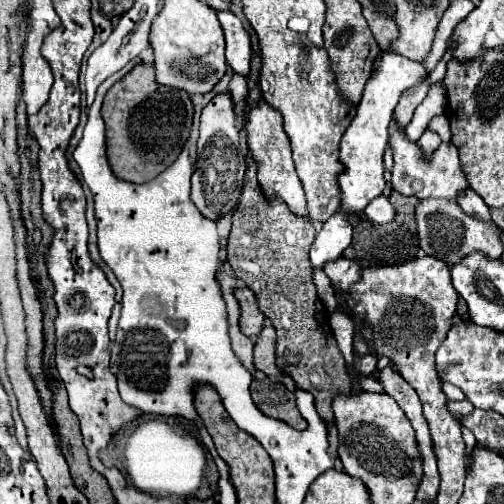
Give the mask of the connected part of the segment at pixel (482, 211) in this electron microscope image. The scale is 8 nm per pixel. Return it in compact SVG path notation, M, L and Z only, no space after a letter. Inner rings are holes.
M466 190L466 192L458 198L458 204L460 204L460 208L462 208L468 216L478 218L478 220L482 220L482 222L492 222L490 210L488 210L486 202L484 202L476 192Z

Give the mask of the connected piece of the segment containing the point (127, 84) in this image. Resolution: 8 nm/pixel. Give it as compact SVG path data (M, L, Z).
M154 64L134 66L106 94L102 118L106 122L108 162L122 180L142 184L166 170L180 154L190 136L194 104L190 94L180 88L168 88L156 82Z

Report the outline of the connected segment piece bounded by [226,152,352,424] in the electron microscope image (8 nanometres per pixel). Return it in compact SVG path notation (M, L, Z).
M246 154L246 178L244 178L244 190L240 194L240 202L232 216L232 230L228 236L228 264L232 266L236 278L244 280L246 286L256 294L260 310L272 320L274 328L278 330L278 344L276 344L276 364L294 378L296 386L302 390L308 390L316 398L316 410L318 414L332 424L332 398L336 390L352 390L350 388L350 376L346 372L346 360L340 354L336 340L332 336L330 324L328 324L328 310L316 296L316 286L312 282L312 266L308 260L310 246L316 236L316 228L312 222L308 222L302 216L296 216L288 206L284 206L284 200L280 198L268 198L262 192L262 186L256 178L256 162L252 160L252 154Z

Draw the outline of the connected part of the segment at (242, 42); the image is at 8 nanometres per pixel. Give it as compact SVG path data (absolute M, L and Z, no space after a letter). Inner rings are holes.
M218 12L218 20L226 34L226 62L234 68L234 72L248 76L250 72L250 50L252 40L240 18L232 12Z

